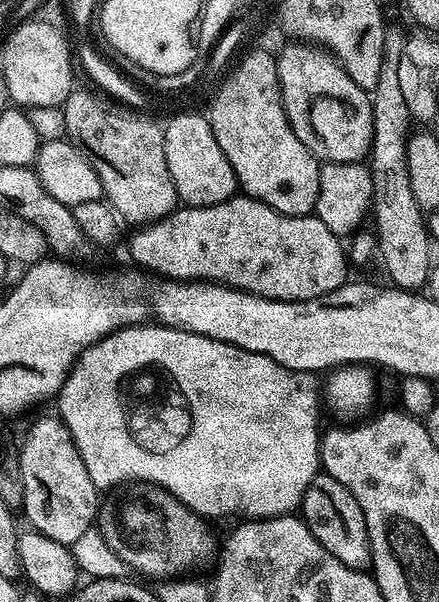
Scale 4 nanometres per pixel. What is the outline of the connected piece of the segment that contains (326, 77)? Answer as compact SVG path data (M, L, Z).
M289 44L293 46L285 46L281 50L281 54L276 55L277 59L277 75L281 84L281 99L283 100L283 108L287 120L291 124L291 128L295 132L295 136L299 136L299 140L303 140L303 144L311 153L315 155L322 163L326 162L359 162L368 159L369 152L373 148L373 104L370 95L359 84L355 84L355 80L351 80L351 76L341 67L333 56L322 49L316 48L311 44Z

